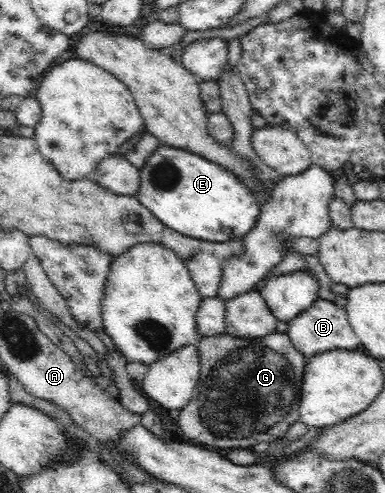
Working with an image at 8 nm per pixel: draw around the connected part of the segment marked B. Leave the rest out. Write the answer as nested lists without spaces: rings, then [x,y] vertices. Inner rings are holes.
[[[322,298],[316,299],[306,311],[302,311],[286,324],[285,333],[290,338],[293,347],[307,359],[325,350],[358,350],[360,348],[360,340],[348,323],[346,310]]]

